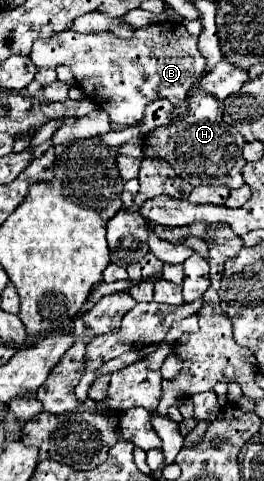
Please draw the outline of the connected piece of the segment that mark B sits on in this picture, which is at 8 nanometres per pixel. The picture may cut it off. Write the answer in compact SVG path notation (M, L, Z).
M158 22L134 30L134 36L128 40L110 32L76 34L64 30L56 34L56 38L36 40L30 58L38 68L56 68L60 64L70 66L82 92L92 98L98 108L106 110L114 124L134 126L142 122L150 102L166 98L174 106L180 106L186 100L192 82L204 76L206 66L196 44L198 38L192 36L184 24Z

